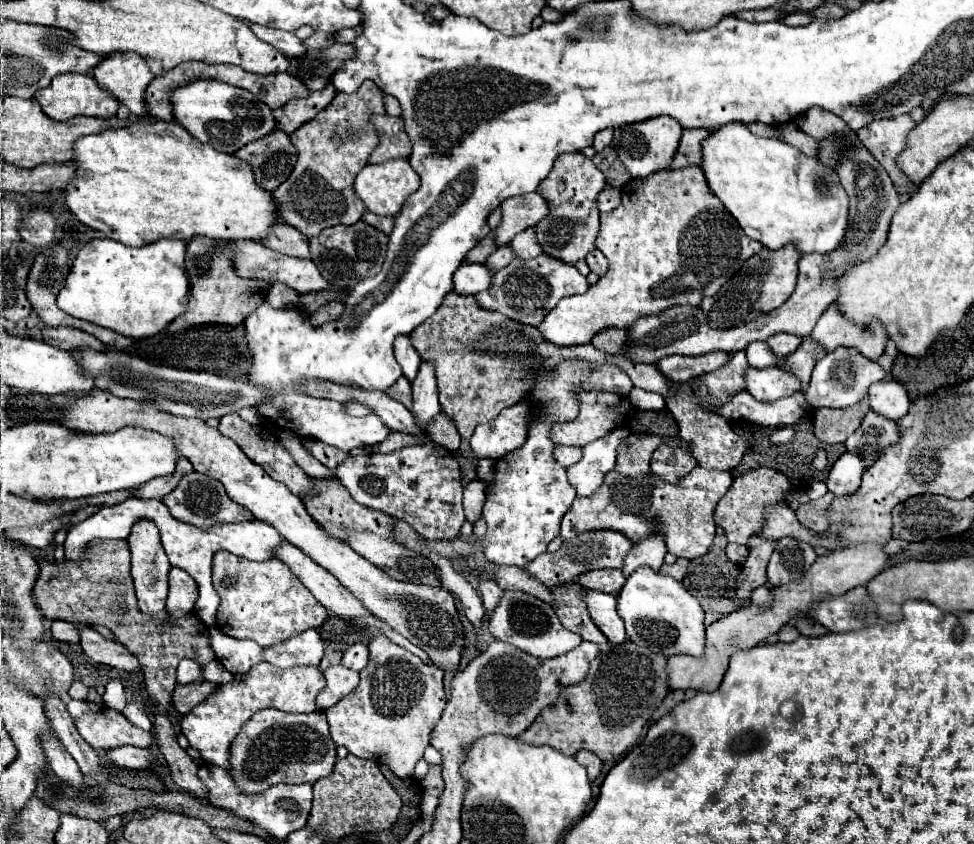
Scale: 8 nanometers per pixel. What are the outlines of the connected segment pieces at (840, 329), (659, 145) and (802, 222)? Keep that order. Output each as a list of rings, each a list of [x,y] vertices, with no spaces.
[[[832,302],[820,316],[816,328],[812,330],[812,338],[816,338],[816,342],[820,342],[826,352],[832,352],[838,346],[848,346],[860,350],[872,360],[878,360],[888,342],[888,334],[878,320],[874,320],[868,328],[856,326],[856,322],[848,320],[840,312],[836,302]]]
[[[660,116],[648,122],[638,122],[638,124],[616,128],[612,148],[616,148],[618,158],[622,160],[626,170],[632,174],[632,178],[644,178],[660,170],[666,170],[670,166],[680,144],[680,136],[682,136],[682,126],[674,118]]]
[[[732,122],[720,126],[718,130],[712,130],[712,134],[704,138],[702,170],[712,194],[716,194],[716,198],[728,208],[728,212],[738,220],[740,228],[752,240],[758,240],[772,250],[778,250],[788,242],[796,242],[802,254],[824,254],[840,246],[844,230],[848,228],[848,196],[840,186],[838,174],[832,168],[818,162],[816,158],[802,154],[800,150],[782,140],[758,138],[746,128],[746,124]]]

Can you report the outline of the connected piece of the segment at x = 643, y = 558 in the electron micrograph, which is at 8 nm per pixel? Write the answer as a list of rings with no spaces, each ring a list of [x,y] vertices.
[[[654,532],[652,538],[644,538],[640,540],[632,550],[630,554],[626,556],[624,560],[624,576],[630,576],[638,566],[650,566],[654,570],[660,570],[662,562],[664,562],[664,556],[666,556],[666,544],[664,544],[664,538],[660,532]]]

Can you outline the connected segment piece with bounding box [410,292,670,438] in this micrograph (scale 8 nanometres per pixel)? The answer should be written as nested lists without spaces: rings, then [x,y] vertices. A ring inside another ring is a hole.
[[[448,292],[436,314],[412,330],[410,338],[412,344],[416,344],[420,358],[434,362],[442,410],[454,418],[462,438],[470,438],[478,424],[490,422],[504,408],[522,400],[532,386],[536,386],[538,376],[552,372],[562,360],[584,360],[592,368],[612,364],[624,370],[634,386],[658,392],[664,398],[670,394],[668,380],[654,366],[632,362],[624,356],[612,356],[592,344],[556,346],[544,340],[538,328],[506,318],[500,312],[484,310],[472,294],[462,296]]]

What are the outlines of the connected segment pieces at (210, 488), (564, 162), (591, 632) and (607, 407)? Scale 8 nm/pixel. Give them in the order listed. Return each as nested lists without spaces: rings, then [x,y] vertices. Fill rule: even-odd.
[[[190,472],[186,474],[180,484],[162,498],[162,502],[168,506],[168,510],[174,514],[174,518],[182,520],[184,524],[192,524],[198,528],[208,528],[212,524],[230,524],[230,522],[244,522],[244,520],[256,520],[252,516],[250,510],[246,510],[244,506],[236,504],[234,500],[230,500],[230,496],[226,494],[224,486],[220,482],[216,482],[214,478],[208,478],[200,472]]]
[[[582,152],[574,154],[562,154],[556,162],[548,178],[538,186],[538,194],[544,196],[544,200],[550,206],[550,216],[544,218],[536,228],[538,242],[542,244],[544,252],[552,258],[558,258],[568,264],[576,264],[578,260],[586,258],[588,252],[594,250],[594,240],[600,226],[600,214],[596,210],[596,196],[606,186],[604,174],[594,166],[590,158],[586,158]],[[564,196],[564,208],[562,204]]]
[[[578,582],[562,584],[558,588],[552,588],[554,594],[554,610],[560,614],[560,622],[564,622],[564,628],[576,632],[582,640],[594,642],[594,644],[606,644],[606,636],[598,630],[598,626],[588,616],[588,608],[582,600],[582,586]]]
[[[580,390],[578,394],[580,412],[572,422],[556,422],[550,428],[550,438],[554,444],[566,444],[566,446],[586,446],[598,438],[604,438],[614,428],[630,426],[630,422],[636,416],[634,404],[628,400],[628,396],[602,392],[602,390]]]

